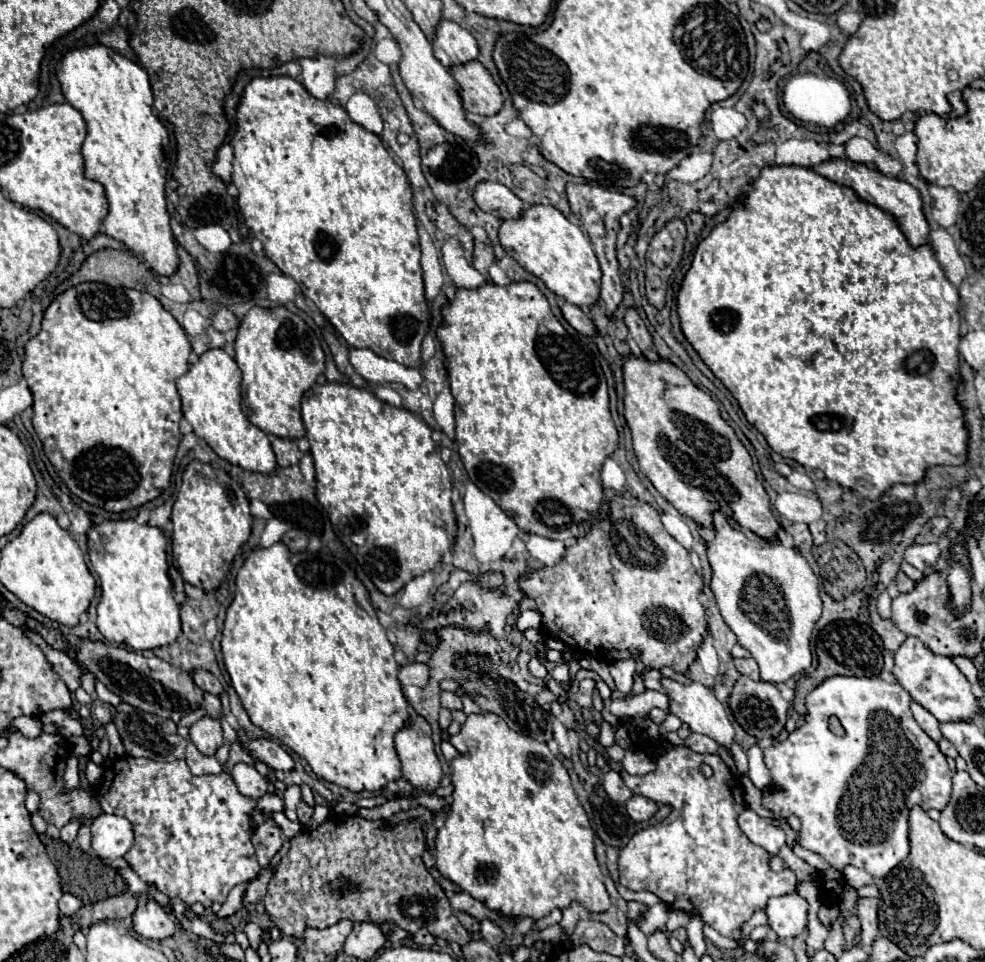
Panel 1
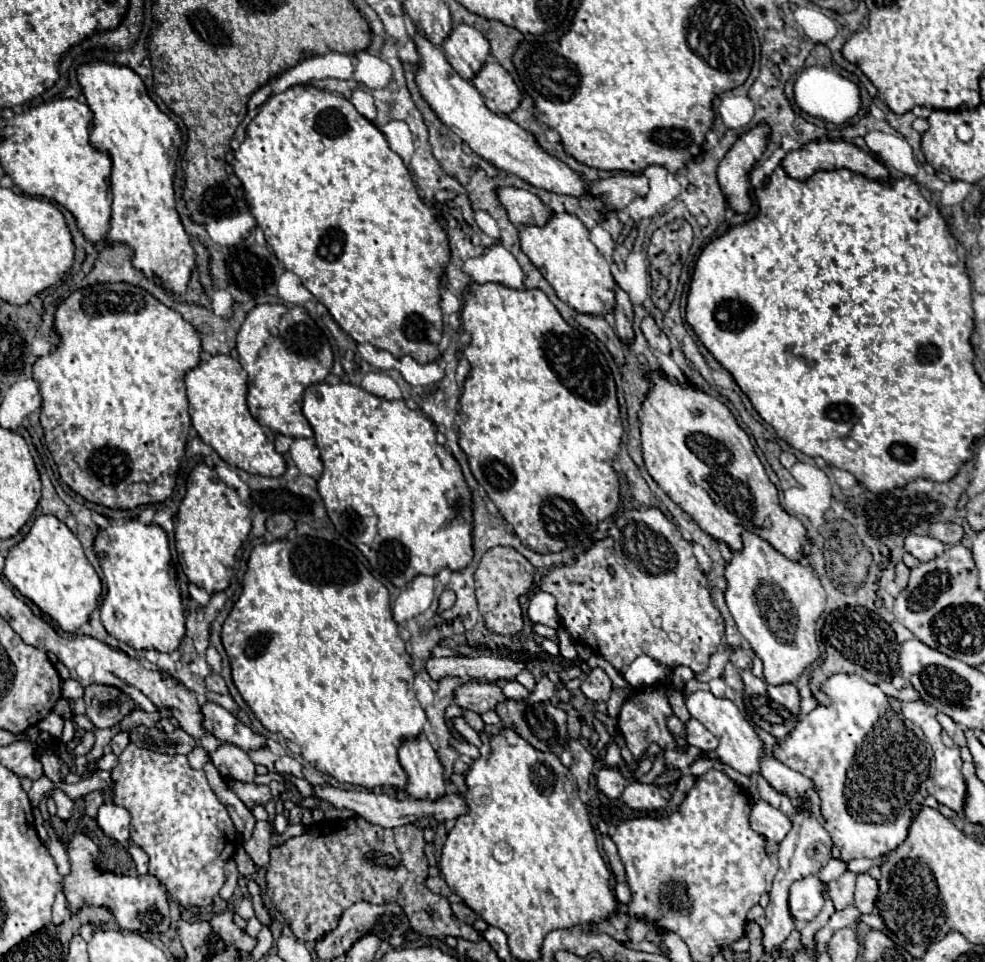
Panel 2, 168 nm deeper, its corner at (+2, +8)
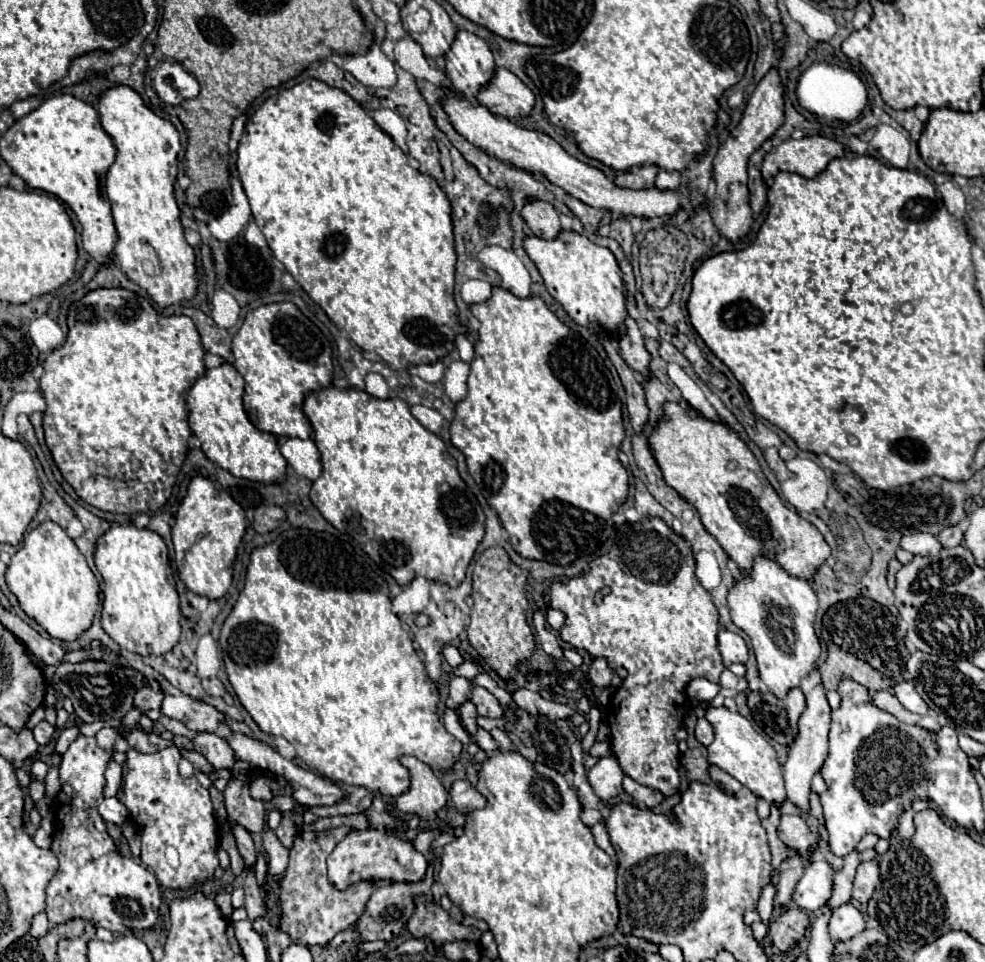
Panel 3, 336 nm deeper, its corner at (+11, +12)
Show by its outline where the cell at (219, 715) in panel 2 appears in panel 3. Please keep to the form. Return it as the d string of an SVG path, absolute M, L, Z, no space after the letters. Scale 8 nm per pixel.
M166 694L160 712L168 718L186 724L194 732L216 732L218 724L222 722L222 714L216 708L200 700L192 700L186 694Z

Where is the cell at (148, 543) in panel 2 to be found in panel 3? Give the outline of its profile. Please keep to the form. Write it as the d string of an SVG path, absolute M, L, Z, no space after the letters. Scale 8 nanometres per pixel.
M112 524L110 530L98 540L96 568L104 578L104 604L102 604L102 628L104 632L128 652L140 656L158 656L170 652L180 638L180 602L174 586L174 574L168 558L166 542L152 530L136 528L134 524Z

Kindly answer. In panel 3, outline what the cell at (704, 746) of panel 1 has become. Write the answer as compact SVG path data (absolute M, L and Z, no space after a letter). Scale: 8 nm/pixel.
M702 718L702 720L698 720L698 724L696 724L696 738L704 744L704 746L710 746L712 744L712 740L714 740L714 730L712 730L712 724L706 720L706 718Z

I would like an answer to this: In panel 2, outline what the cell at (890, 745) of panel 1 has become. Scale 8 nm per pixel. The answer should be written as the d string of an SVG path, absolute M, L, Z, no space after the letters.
M833 674L821 684L821 690L831 698L831 704L827 708L817 706L807 716L801 716L797 726L795 726L795 730L785 740L779 740L773 746L773 758L777 758L781 764L785 764L791 770L797 770L803 776L813 780L815 790L817 790L817 794L821 798L821 824L825 826L825 830L829 832L829 836L833 840L833 858L843 860L843 862L849 862L853 858L871 858L873 860L873 858L879 858L879 856L885 856L885 854L893 852L907 838L909 824L911 824L911 818L913 818L913 810L921 808L921 802L929 794L935 796L939 804L945 804L945 806L949 806L949 808L953 808L955 812L961 814L963 802L965 802L965 782L963 782L963 776L961 776L959 748L957 746L953 746L953 748L945 748L943 746L943 742L941 742L941 726L935 720L937 710L931 704L925 704L925 702L901 702L901 700L897 700L893 696L887 696L877 684L871 684L863 676L857 676L857 674Z

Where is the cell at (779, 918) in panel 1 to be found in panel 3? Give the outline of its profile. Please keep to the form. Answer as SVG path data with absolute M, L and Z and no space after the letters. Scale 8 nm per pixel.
M816 858L796 884L792 900L806 912L824 908L832 896L832 886L834 886L832 878L834 878L832 866L824 858Z

